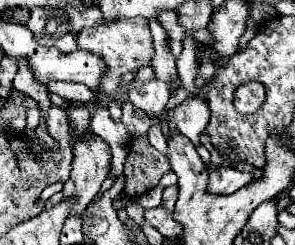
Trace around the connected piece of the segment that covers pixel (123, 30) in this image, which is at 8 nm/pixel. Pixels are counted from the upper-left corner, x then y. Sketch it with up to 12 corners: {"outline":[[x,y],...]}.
{"outline":[[145,17],[83,29],[79,49],[107,71],[101,95],[117,97],[121,77],[155,55]]}

